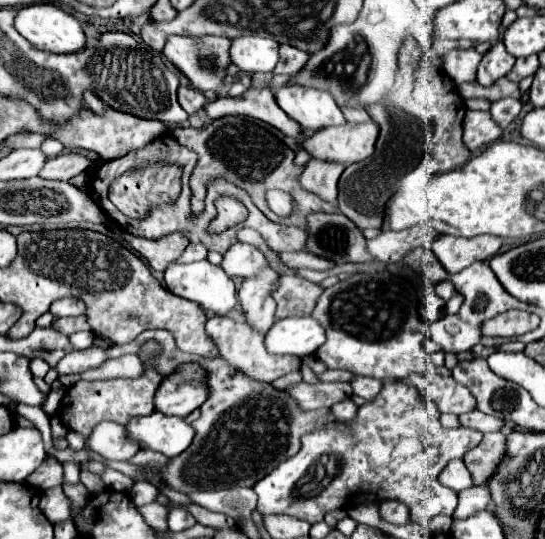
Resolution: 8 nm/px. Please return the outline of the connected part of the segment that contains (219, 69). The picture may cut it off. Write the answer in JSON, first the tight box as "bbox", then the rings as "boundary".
{"bbox":[163,36,231,92],"boundary":[[[169,36],[167,44],[163,48],[165,58],[175,64],[193,84],[193,88],[205,92],[205,90],[219,90],[225,84],[227,68],[231,64],[229,56],[231,40],[225,36]]]}

